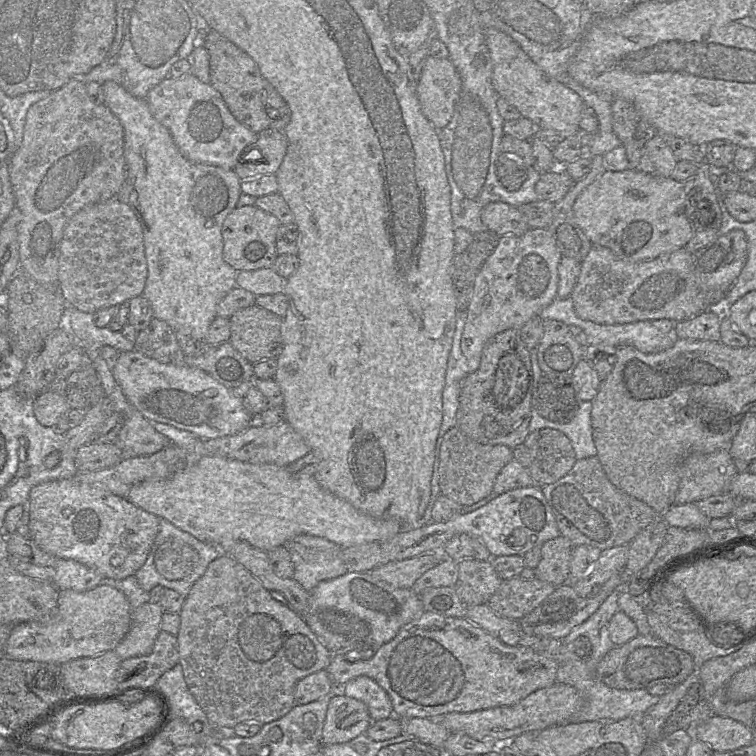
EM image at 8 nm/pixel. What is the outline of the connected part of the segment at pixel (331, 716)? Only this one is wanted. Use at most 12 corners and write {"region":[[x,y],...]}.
{"region":[[335,686],[324,744],[346,743],[372,723],[366,705]]}

